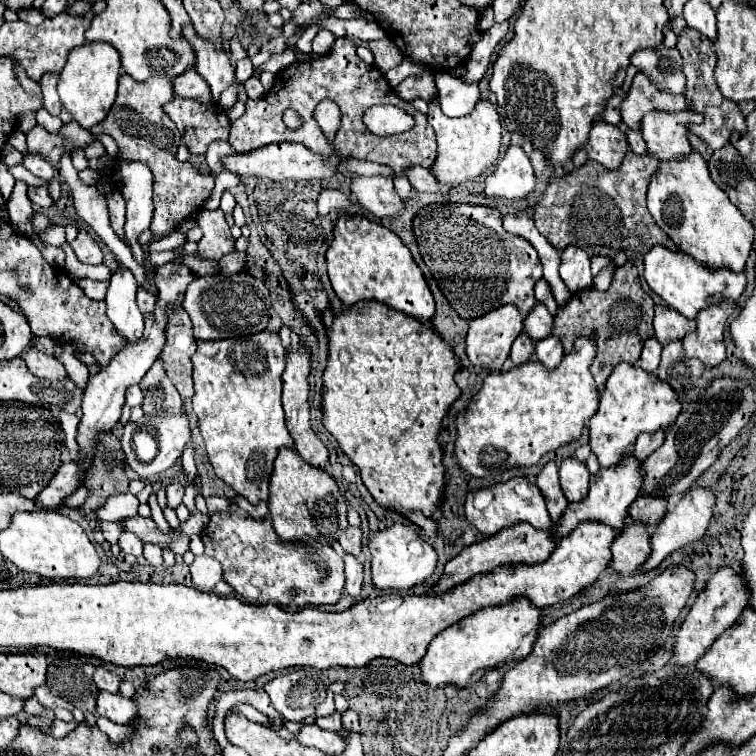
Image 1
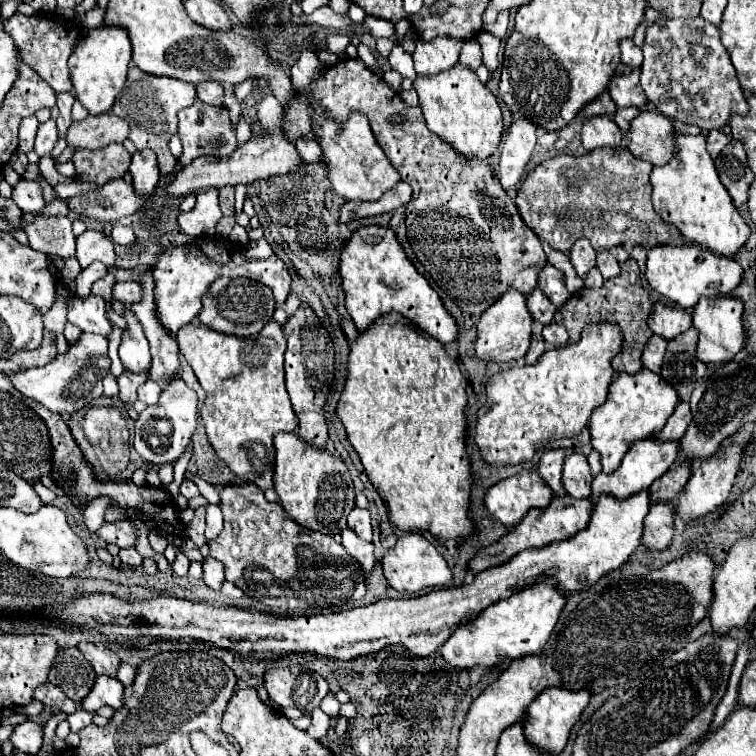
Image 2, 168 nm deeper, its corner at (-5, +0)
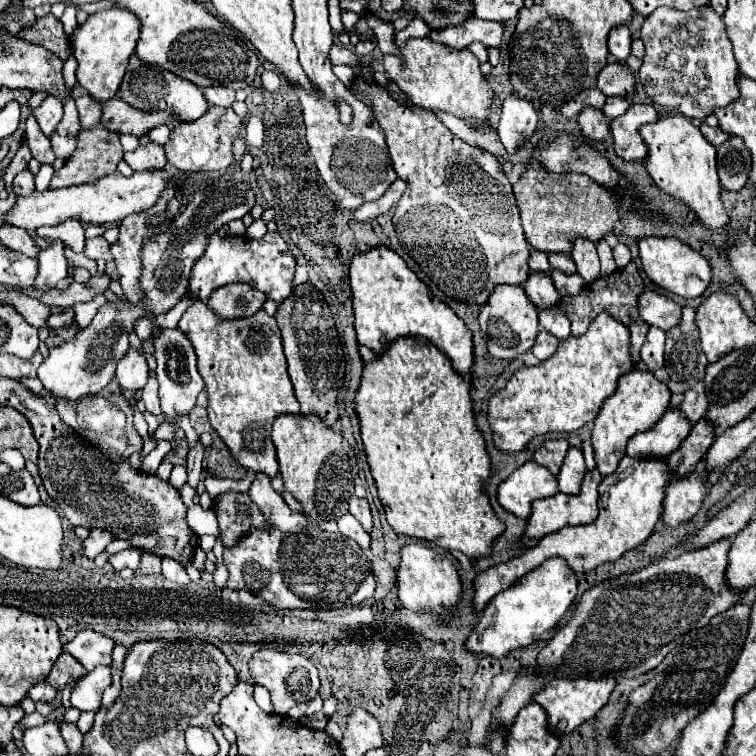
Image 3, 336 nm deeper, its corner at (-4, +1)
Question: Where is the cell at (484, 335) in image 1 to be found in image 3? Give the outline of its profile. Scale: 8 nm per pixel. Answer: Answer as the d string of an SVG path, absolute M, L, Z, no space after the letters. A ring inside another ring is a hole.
M500 286L494 288L492 296L484 304L478 316L480 330L486 334L488 354L494 358L512 360L524 352L528 352L536 340L538 334L538 310L526 296L522 286Z

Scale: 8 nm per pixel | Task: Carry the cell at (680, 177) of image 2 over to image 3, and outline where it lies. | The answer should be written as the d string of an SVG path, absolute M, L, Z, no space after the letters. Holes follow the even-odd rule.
M684 116L660 118L658 122L640 128L640 134L650 148L646 166L656 186L676 202L688 206L706 228L714 232L724 232L730 218L720 200L720 180L716 174L716 148Z

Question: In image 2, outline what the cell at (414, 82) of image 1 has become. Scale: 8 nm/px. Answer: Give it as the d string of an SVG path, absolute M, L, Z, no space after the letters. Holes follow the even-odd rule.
M395 45L393 51L389 53L389 65L391 69L399 71L403 77L409 77L409 79L415 79L415 67L413 67L413 57L401 47L401 45Z

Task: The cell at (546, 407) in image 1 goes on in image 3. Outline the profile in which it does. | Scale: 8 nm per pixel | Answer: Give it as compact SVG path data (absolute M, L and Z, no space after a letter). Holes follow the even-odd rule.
M600 314L580 338L566 338L558 344L558 350L548 360L516 370L506 386L494 394L488 402L488 424L492 428L494 448L500 452L520 452L534 436L544 436L548 432L576 432L598 416L598 410L610 394L616 390L616 380L622 372L634 368L630 360L630 332L624 324L614 320L610 314Z

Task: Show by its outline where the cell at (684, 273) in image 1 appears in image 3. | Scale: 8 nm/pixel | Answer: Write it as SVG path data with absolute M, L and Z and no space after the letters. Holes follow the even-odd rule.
M644 238L638 242L640 248L640 260L642 260L642 268L646 272L646 276L660 288L686 298L686 300L694 300L700 298L706 288L712 282L712 268L708 264L708 260L694 248L690 248L688 244L680 242L678 238Z

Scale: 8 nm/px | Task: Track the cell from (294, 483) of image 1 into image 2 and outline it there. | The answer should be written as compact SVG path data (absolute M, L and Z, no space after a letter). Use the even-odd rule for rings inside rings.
M295 431L277 433L275 443L275 485L283 509L303 527L335 535L347 527L347 515L355 507L353 481L347 465L341 457L335 457L327 449L317 449L303 441Z

